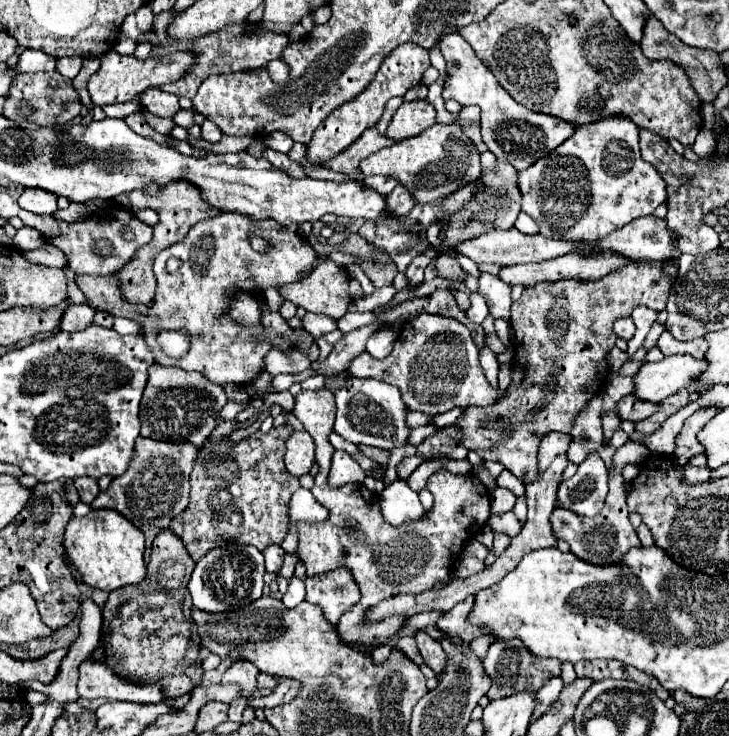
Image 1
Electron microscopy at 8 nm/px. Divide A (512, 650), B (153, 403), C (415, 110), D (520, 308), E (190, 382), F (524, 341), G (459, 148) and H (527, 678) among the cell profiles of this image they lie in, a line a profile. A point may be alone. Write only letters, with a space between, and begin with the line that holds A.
A H
B E
C
D F
G

